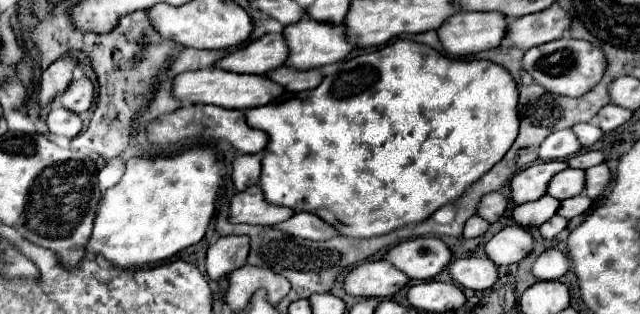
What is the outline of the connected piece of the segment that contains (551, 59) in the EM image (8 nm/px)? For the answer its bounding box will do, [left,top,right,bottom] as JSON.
[522,37,608,97]

